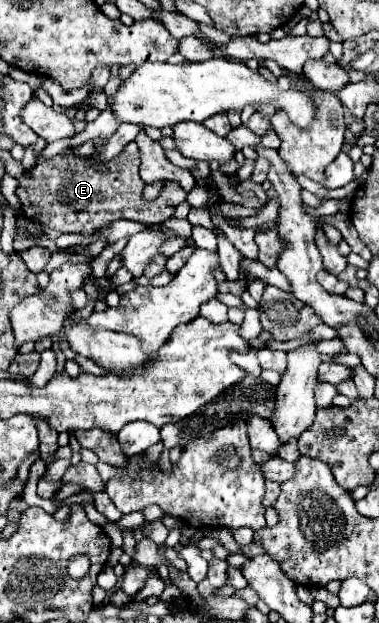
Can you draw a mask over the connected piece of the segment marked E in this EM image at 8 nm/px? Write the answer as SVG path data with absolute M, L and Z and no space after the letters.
M129 143L115 159L111 159L107 163L109 173L99 173L95 169L91 169L87 165L87 159L79 159L79 157L51 157L43 163L37 163L31 171L27 171L21 179L19 179L19 201L21 201L21 209L23 209L23 217L29 221L35 221L43 227L45 235L49 235L51 239L57 239L61 233L93 233L97 227L105 227L111 225L117 219L129 219L129 221L139 221L139 223L163 223L165 219L169 219L175 211L175 207L183 201L187 201L187 193L181 189L179 183L167 181L161 189L161 193L153 199L147 201L143 197L143 189L145 189L145 181L139 177L139 165L141 165L141 153L137 143Z

